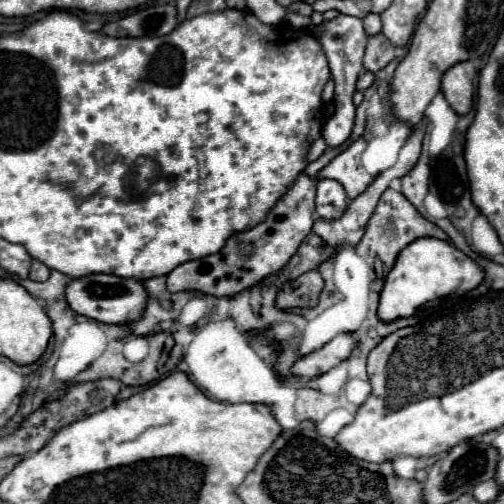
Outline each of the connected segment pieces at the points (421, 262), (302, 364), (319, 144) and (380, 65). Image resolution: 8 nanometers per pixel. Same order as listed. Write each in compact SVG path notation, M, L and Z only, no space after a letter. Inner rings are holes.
M420 239L412 245L406 245L396 259L396 265L386 275L384 289L380 291L380 303L378 303L378 319L384 323L392 323L400 317L412 317L414 311L432 299L442 297L460 297L480 285L484 279L482 269L466 257L462 251L452 247L446 241L440 239Z
M342 333L338 337L334 337L330 343L326 343L324 347L320 347L318 351L300 357L294 365L292 365L292 375L294 377L318 377L334 367L338 367L342 361L346 361L350 357L354 349L354 341L350 333Z
M320 137L320 139L316 139L312 145L310 145L310 149L308 149L308 155L306 155L306 161L308 163L312 163L312 161L316 161L322 153L324 153L324 149L326 149L326 143L324 143L324 139Z
M374 35L368 39L364 55L364 71L378 73L394 59L394 45L384 35Z

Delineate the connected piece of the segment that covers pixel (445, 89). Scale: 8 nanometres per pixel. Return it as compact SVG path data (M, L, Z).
M464 61L450 67L442 77L442 93L458 115L466 115L472 109L472 103L474 103L472 75L474 73L476 73L474 65L470 61Z

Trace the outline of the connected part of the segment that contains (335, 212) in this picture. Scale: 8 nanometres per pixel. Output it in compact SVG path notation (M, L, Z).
M322 179L318 181L318 191L316 191L316 213L328 221L340 217L348 205L346 193L340 183L332 179Z

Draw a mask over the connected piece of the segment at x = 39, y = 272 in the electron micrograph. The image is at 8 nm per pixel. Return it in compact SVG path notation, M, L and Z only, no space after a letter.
M32 261L30 279L32 281L46 281L48 279L48 267L44 263L40 263L40 261Z

